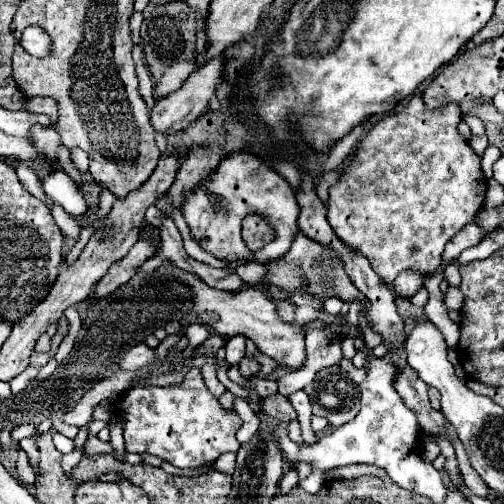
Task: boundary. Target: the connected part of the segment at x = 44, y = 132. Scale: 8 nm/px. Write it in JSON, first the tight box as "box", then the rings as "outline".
{"box":[31,124,59,162],"outline":[[[39,124],[33,126],[33,136],[31,136],[31,142],[35,144],[35,148],[39,152],[43,152],[51,162],[57,160],[57,146],[59,146],[59,136],[57,136],[57,130],[53,126],[49,128],[41,128]]]}

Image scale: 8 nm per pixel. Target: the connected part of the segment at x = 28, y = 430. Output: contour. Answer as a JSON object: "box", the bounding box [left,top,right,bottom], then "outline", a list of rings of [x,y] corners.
{"box":[11,424,37,441],"outline":[[[25,424],[13,429],[11,438],[15,441],[21,441],[23,438],[32,436],[36,431],[37,426],[34,424]]]}

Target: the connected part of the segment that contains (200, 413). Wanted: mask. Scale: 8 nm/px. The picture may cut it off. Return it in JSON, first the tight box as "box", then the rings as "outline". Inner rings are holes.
{"box":[117,368,241,470],"outline":[[[191,368],[185,374],[181,384],[173,384],[173,386],[165,386],[165,388],[137,386],[137,388],[127,390],[121,396],[121,400],[117,402],[117,414],[125,422],[125,450],[127,452],[155,454],[161,460],[165,460],[171,466],[181,468],[181,470],[193,470],[193,468],[203,466],[205,462],[215,462],[221,454],[237,452],[241,446],[235,438],[235,434],[241,426],[241,418],[237,416],[237,412],[223,410],[219,400],[215,400],[213,394],[207,390],[199,368]]]}

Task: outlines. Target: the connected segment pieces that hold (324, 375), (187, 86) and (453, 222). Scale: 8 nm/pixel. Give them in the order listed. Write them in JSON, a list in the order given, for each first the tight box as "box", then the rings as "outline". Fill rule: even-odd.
[{"box":[305,364,361,428],"outline":[[[337,364],[317,372],[315,382],[305,386],[305,392],[309,394],[313,414],[327,418],[331,428],[351,422],[361,408],[359,386]]]},{"box":[151,58,225,134],"outline":[[[223,58],[209,60],[203,68],[199,68],[197,72],[193,72],[179,90],[175,90],[169,96],[157,100],[155,106],[151,108],[151,124],[153,124],[153,128],[157,132],[163,132],[163,134],[173,134],[173,132],[183,130],[191,122],[195,122],[201,116],[201,112],[209,106],[209,98],[215,94],[215,88],[217,88],[217,84],[221,80],[223,64],[225,64]]]},{"box":[327,94,487,284],"outline":[[[417,94],[409,104],[387,118],[379,120],[359,142],[351,164],[341,172],[337,184],[329,188],[327,220],[339,240],[363,254],[377,272],[381,284],[391,284],[403,270],[415,270],[423,276],[433,274],[441,266],[441,254],[447,240],[465,224],[477,218],[485,204],[487,180],[481,172],[481,158],[471,150],[457,132],[461,114],[457,104],[429,112]]]}]

